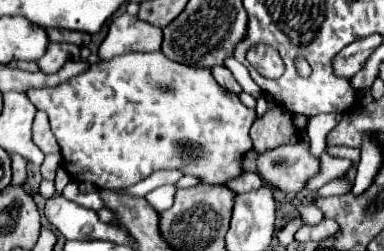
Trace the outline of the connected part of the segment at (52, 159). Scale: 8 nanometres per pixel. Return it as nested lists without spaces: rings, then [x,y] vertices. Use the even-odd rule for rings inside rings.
[[[49,153],[49,155],[45,155],[45,161],[43,161],[43,165],[41,165],[41,175],[43,175],[43,179],[55,179],[55,171],[57,171],[59,163],[61,163],[61,155],[59,155],[59,153]]]

